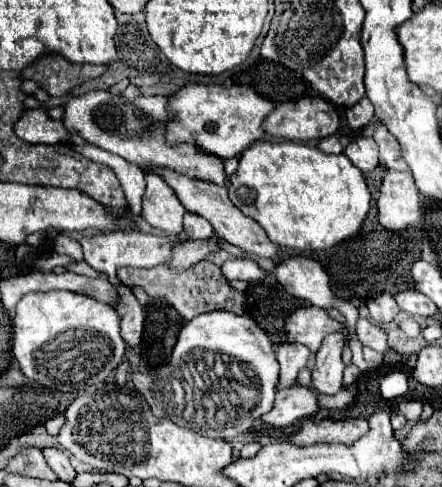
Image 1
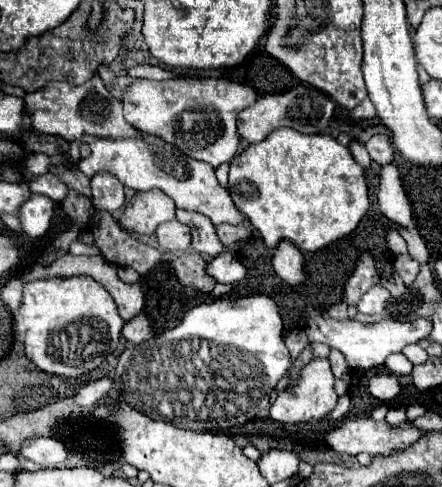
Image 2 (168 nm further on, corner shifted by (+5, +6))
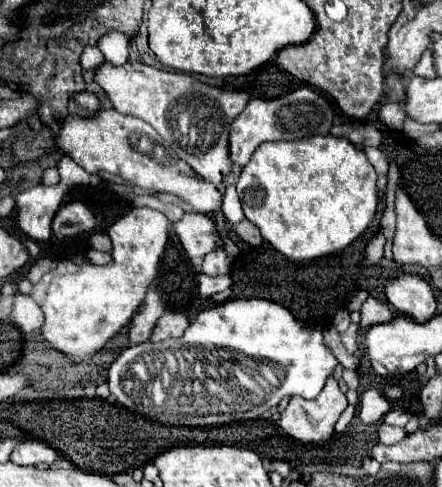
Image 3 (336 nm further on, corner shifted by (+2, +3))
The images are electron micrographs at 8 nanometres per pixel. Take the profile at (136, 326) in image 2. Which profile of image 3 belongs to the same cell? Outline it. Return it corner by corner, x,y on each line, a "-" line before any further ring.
167,311
163,315
163,319
159,319
159,323
151,335
151,341
165,341
171,337
181,337
189,325
191,323
189,323
189,317
185,313

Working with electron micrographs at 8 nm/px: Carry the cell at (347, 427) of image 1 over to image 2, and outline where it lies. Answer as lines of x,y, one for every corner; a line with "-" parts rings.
348,418
348,422
342,424
340,428
334,428
330,432
326,432
324,434
324,442
332,450
336,450
340,454
352,454
352,456
356,456
360,452
366,452
366,454
374,456
374,454
388,454
388,452
392,452
396,448
406,448
410,442
416,442
422,434
424,434
422,430
414,428
408,422
404,422
400,426
390,426
386,420
376,422
372,418

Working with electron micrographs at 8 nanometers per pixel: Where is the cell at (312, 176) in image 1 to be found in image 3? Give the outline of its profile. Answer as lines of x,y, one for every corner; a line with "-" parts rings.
331,133
299,141
273,141
259,145
241,171
237,193
245,217
261,231
263,239
287,259
295,261
311,261
343,251
369,227
379,205
377,171
369,163
365,151
357,149
347,137
335,137

